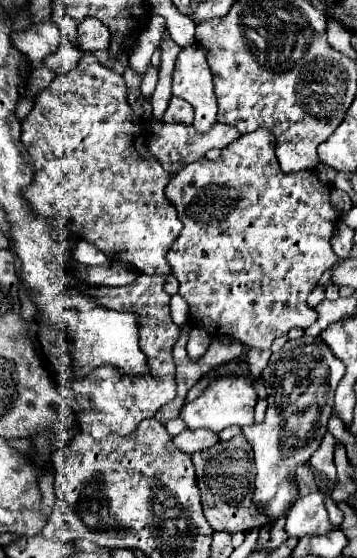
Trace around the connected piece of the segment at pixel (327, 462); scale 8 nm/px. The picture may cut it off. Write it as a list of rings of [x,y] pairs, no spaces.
[[[327,433],[327,435],[323,437],[323,443],[319,445],[319,449],[317,449],[317,451],[311,455],[311,459],[309,459],[309,463],[311,463],[317,471],[321,471],[323,475],[327,475],[327,477],[331,479],[331,483],[337,481],[337,477],[335,477],[335,463],[333,463],[335,445],[337,445],[337,439],[335,439],[331,433]]]

